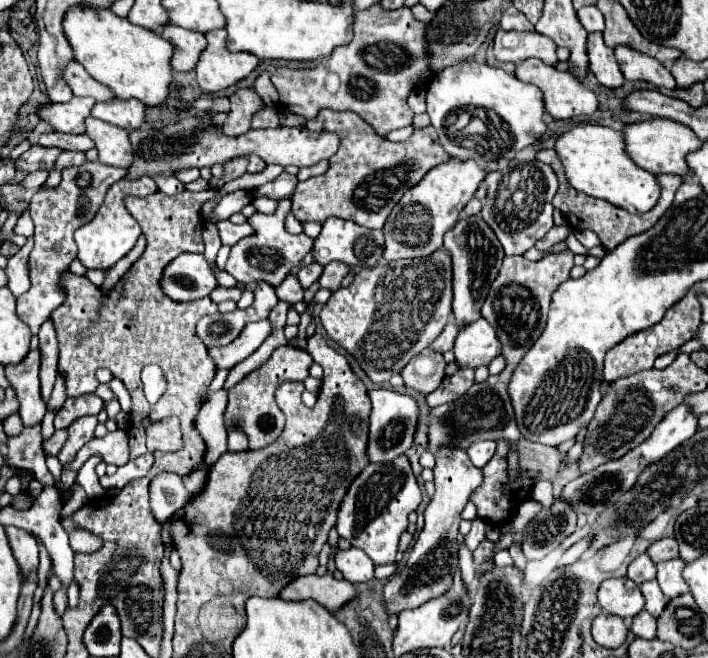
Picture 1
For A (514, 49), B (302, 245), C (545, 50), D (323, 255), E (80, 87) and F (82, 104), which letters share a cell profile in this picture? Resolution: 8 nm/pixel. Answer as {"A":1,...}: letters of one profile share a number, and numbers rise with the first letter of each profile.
{"A":1,"B":2,"C":1,"D":3,"E":4,"F":5}

